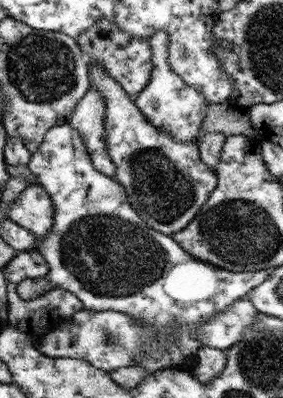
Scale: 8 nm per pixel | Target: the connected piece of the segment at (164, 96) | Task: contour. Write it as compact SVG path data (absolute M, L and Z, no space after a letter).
M157 32L149 40L152 49L151 78L145 89L140 91L134 100L135 104L156 127L168 131L173 139L180 140L181 143L184 141L197 142L198 138L203 135L200 129L206 116L209 101L202 92L185 83L173 71L168 55L170 42L168 35L165 32Z

